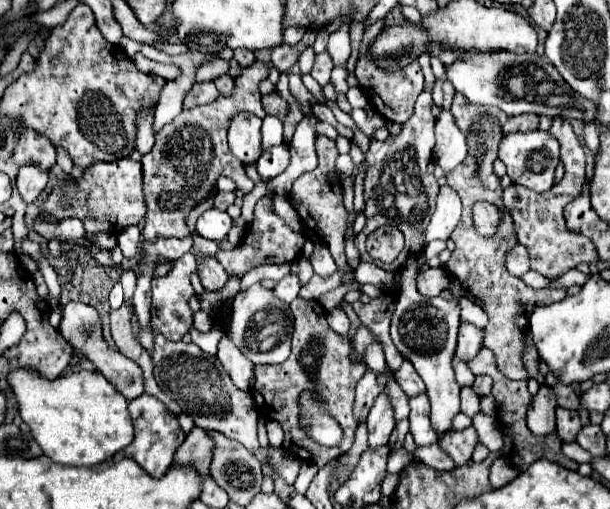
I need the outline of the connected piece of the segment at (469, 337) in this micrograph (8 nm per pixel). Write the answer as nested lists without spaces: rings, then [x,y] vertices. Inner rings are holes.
[[[461,322],[455,354],[463,362],[467,362],[467,360],[471,360],[479,352],[481,346],[483,346],[483,330],[473,326],[473,324],[469,324],[469,322]]]

